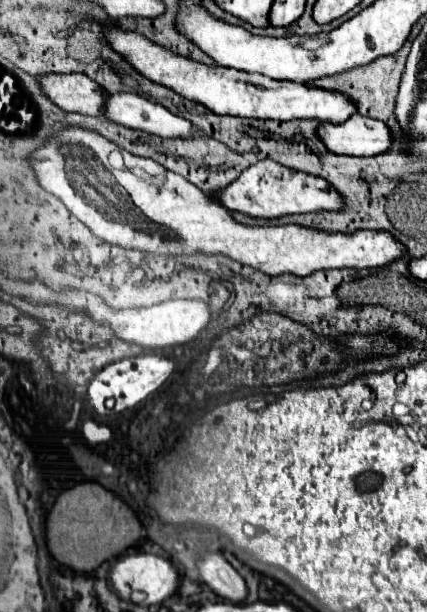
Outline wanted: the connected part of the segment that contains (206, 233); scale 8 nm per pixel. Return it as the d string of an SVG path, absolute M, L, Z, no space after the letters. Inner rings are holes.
M68 127L62 133L56 133L46 147L38 149L32 155L32 163L38 175L40 185L54 193L62 203L68 207L68 211L78 217L94 235L98 235L102 241L124 247L124 249L136 249L146 255L190 255L190 253L204 253L204 255L226 255L242 265L250 265L266 275L282 275L292 273L298 277L306 277L320 269L378 269L394 263L400 257L408 255L408 249L404 243L400 243L392 233L388 231L354 231L354 233L330 233L330 231L318 231L302 225L278 225L278 227L250 227L244 223L238 223L232 213L208 193L198 189L196 185L190 185L184 177L164 169L162 165L154 163L152 159L144 159L138 155L132 155L128 151L122 151L102 135L78 127ZM112 157L122 157L122 165L116 165Z

